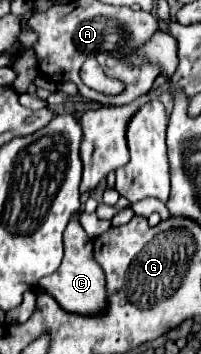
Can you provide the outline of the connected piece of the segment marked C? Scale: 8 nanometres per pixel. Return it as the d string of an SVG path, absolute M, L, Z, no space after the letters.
M73 218L67 224L65 234L63 234L63 242L65 242L65 256L63 256L61 266L57 268L55 274L45 276L39 286L45 292L49 292L65 312L79 314L79 316L101 316L107 310L105 304L109 304L107 302L107 288L105 288L105 272L95 262L93 242L77 218Z

